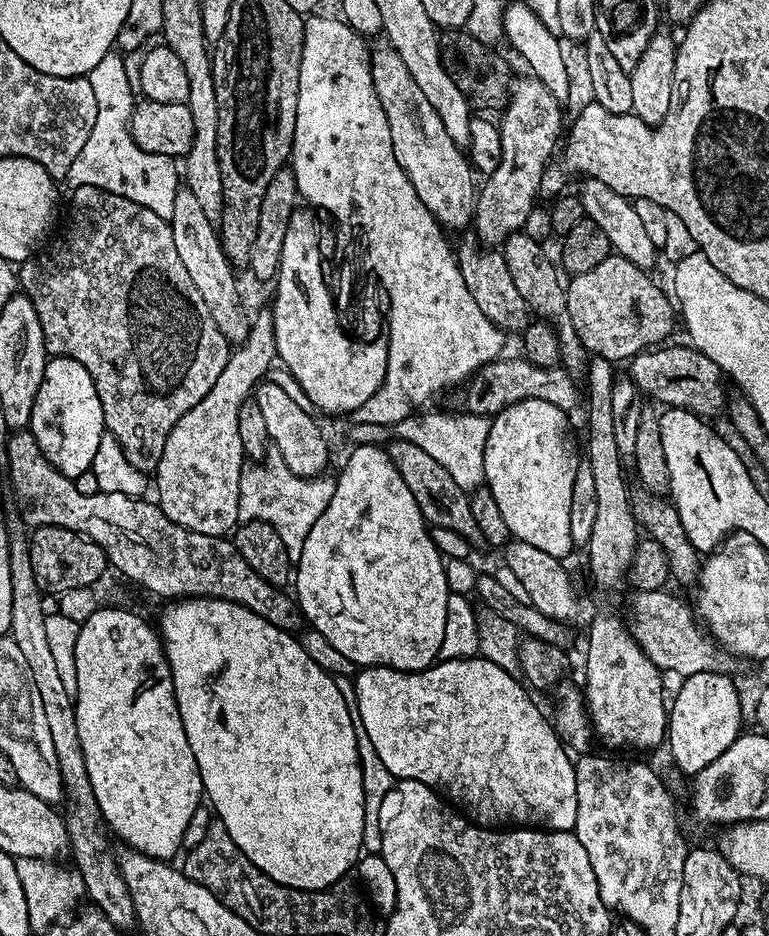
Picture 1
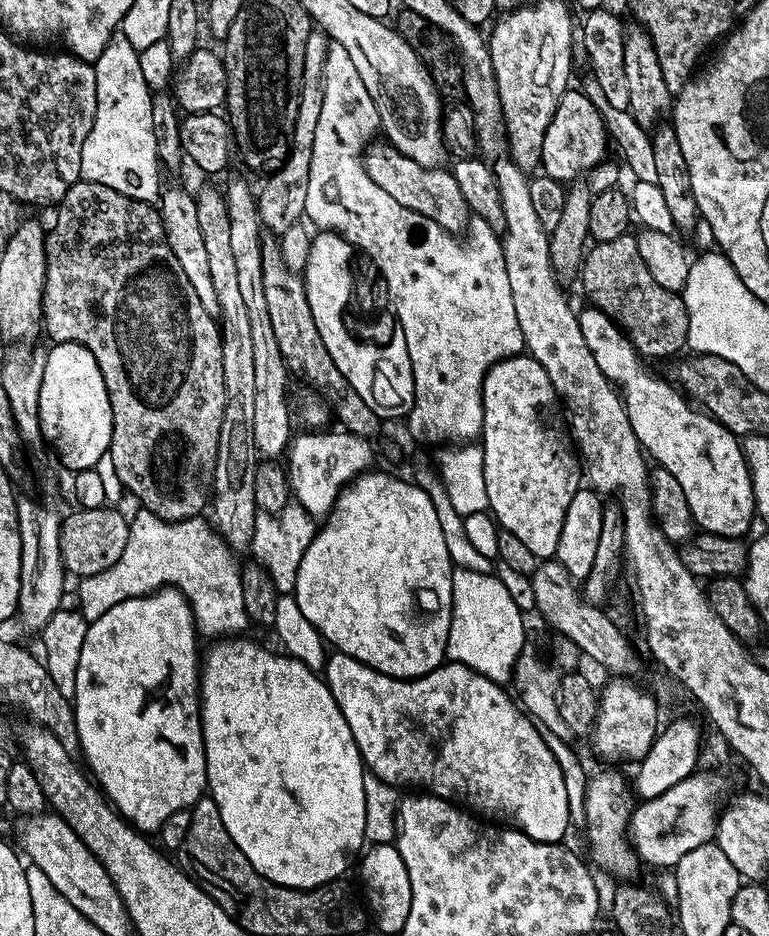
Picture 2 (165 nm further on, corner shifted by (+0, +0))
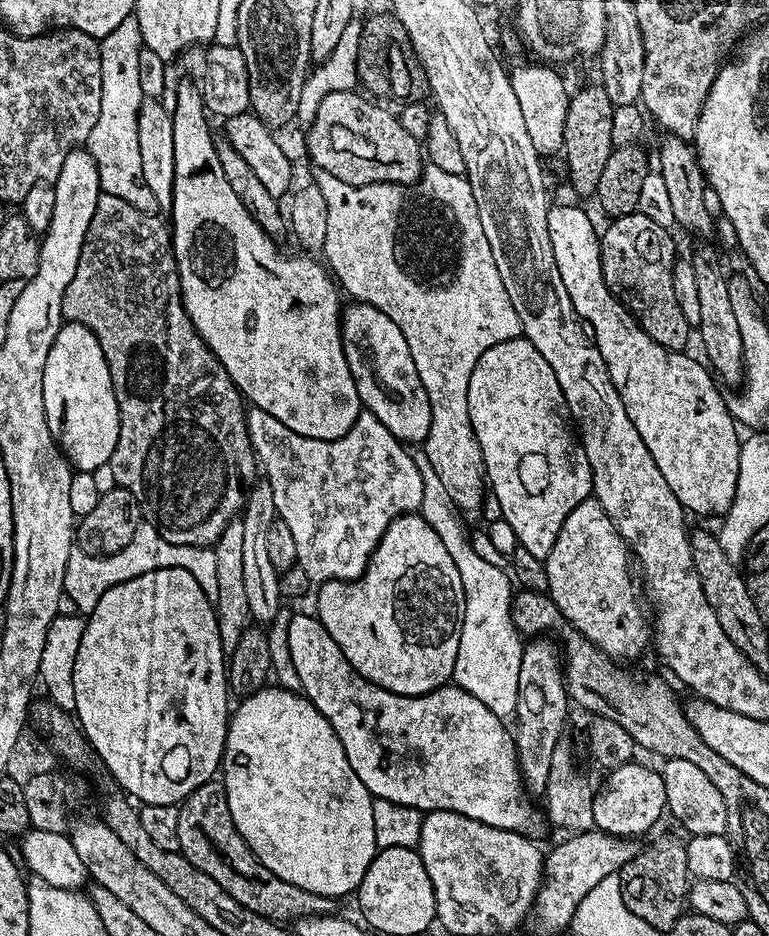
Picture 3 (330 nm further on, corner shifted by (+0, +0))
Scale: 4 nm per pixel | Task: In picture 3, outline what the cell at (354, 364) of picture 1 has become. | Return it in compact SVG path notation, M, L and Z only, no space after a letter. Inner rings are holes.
M353 302L349 308L347 305L343 309L340 333L361 405L372 412L396 440L408 446L423 445L432 421L430 398L427 397L426 386L422 386L422 378L418 378L418 369L414 366L414 358L410 358L410 346L406 346L402 330L398 330L382 310Z

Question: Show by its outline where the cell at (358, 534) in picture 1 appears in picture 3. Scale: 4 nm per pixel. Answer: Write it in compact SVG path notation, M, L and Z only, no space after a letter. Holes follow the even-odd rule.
M409 514L399 516L397 520L390 522L390 526L382 534L380 545L374 549L368 560L367 570L360 575L360 579L326 580L317 588L320 589L316 592L315 615L322 622L322 626L326 626L326 634L330 634L330 638L334 638L334 642L338 642L338 650L342 650L346 662L350 662L350 666L356 671L357 676L366 678L380 688L403 696L421 696L427 692L433 692L436 688L444 687L452 680L454 666L458 658L458 642L462 634L462 622L464 621L464 587L462 586L462 578L458 574L458 566L454 566L454 558L450 558L446 546L442 546L438 534L434 534L434 530L430 530L430 526L424 521L423 516Z

